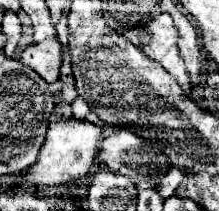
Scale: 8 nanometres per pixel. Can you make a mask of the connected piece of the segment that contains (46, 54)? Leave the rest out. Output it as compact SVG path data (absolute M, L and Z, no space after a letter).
M48 38L44 42L26 46L26 50L20 54L20 62L36 70L46 82L56 82L62 64L60 52L62 44L56 38Z

